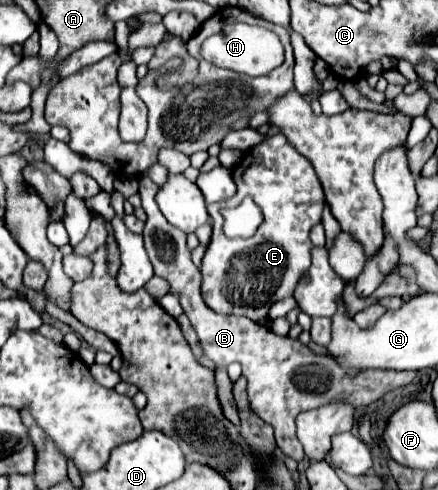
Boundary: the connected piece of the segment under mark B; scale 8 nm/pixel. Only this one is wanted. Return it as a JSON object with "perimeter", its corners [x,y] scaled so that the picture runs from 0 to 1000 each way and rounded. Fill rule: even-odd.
{"perimeter":[[[326,359],[317,367],[317,396],[326,408],[326,429],[336,437],[336,453],[326,465],[331,506],[340,518],[340,531],[354,547],[354,559],[377,567],[386,580],[386,600],[409,604],[409,620],[427,649],[436,653],[459,710],[477,735],[486,735],[495,747],[518,747],[527,739],[546,739],[555,747],[555,767],[564,771],[564,800],[573,816],[578,841],[610,865],[628,873],[628,898],[632,910],[678,943],[692,939],[692,910],[674,890],[674,853],[683,841],[715,837],[756,820],[792,820],[811,833],[842,829],[856,816],[865,816],[874,804],[902,792],[920,792],[952,759],[911,759],[911,755],[833,755],[820,759],[811,771],[792,767],[769,739],[760,739],[751,727],[724,727],[715,722],[696,702],[683,694],[669,694],[660,686],[632,686],[610,665],[596,665],[568,649],[555,645],[518,645],[495,641],[477,633],[459,608],[459,555],[436,535],[436,518],[427,506],[422,478],[390,461],[377,441],[363,433],[354,416],[354,396],[363,380]]]}

